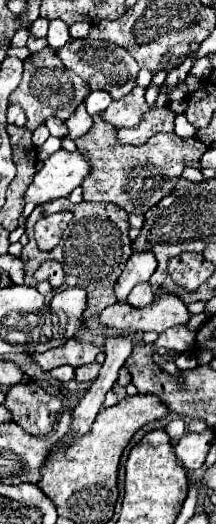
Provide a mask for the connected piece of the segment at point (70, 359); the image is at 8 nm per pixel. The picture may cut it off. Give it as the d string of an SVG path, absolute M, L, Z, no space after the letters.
M69 339L65 345L59 345L57 349L49 349L45 353L33 353L31 359L45 371L51 371L59 365L71 365L81 367L83 363L91 363L99 353L99 347L83 345L75 339Z

